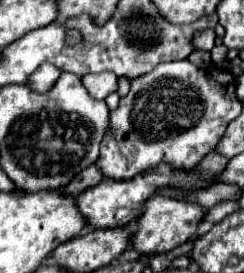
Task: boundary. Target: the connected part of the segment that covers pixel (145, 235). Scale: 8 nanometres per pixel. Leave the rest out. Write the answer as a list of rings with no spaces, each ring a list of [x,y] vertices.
[[[154,195],[142,207],[142,215],[138,217],[138,231],[132,237],[132,247],[142,251],[144,255],[152,253],[166,253],[176,249],[178,245],[196,237],[200,221],[204,221],[206,209],[198,203],[184,203],[168,195]]]

